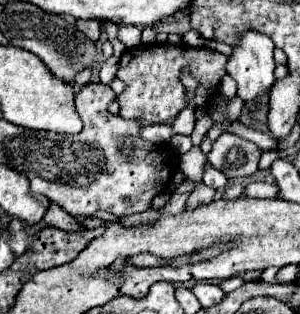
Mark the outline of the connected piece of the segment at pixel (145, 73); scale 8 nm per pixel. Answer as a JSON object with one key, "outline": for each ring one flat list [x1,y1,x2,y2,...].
{"outline":[[156,44,156,46,138,46,130,48,122,54,118,62,118,78,126,82,126,90,118,96,120,100,120,114,124,118,140,118,148,124,162,124,174,120,178,112,190,104,182,84,180,84,180,70,188,68,200,82,198,98,194,98,194,106,198,109,210,106,214,102,212,90,226,74,228,56,220,52,204,52,204,48,190,48,190,46,170,46,170,44]]}

